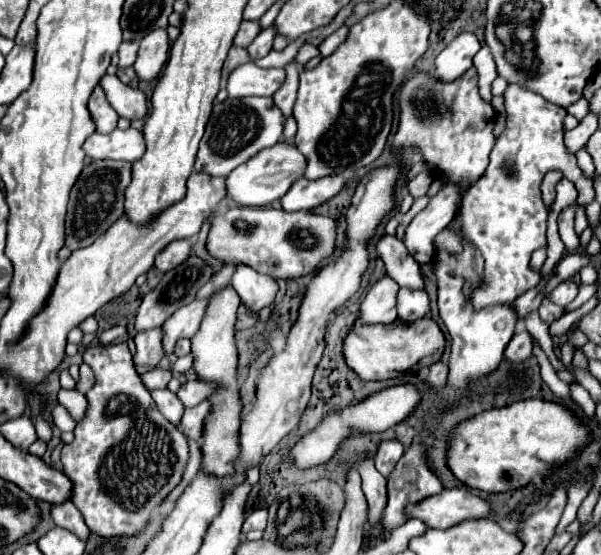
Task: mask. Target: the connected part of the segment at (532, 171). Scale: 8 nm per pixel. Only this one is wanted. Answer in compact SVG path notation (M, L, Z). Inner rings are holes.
M508 83L504 103L508 113L506 127L490 153L490 165L466 191L460 209L462 239L476 245L486 261L484 285L476 289L470 289L470 285L464 287L476 309L496 303L512 303L516 297L538 285L540 275L530 269L530 255L546 245L548 219L546 205L540 197L540 183L548 171L560 171L566 177L574 173L572 177L580 181L576 157L566 151L562 141L566 109L552 105L540 95L514 83Z

